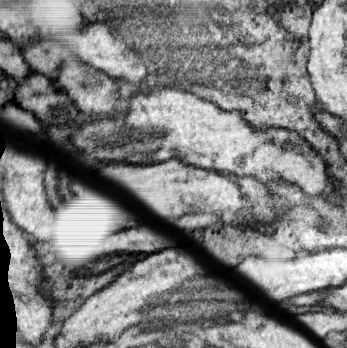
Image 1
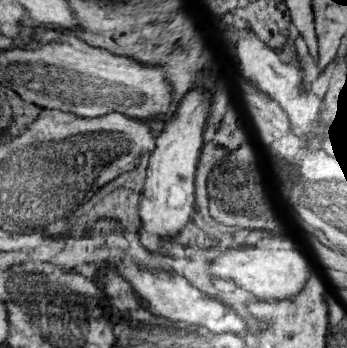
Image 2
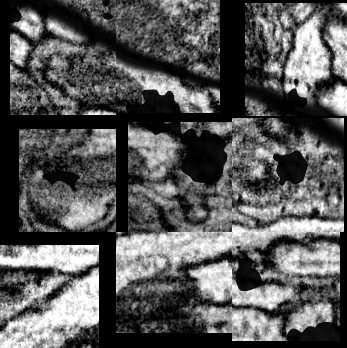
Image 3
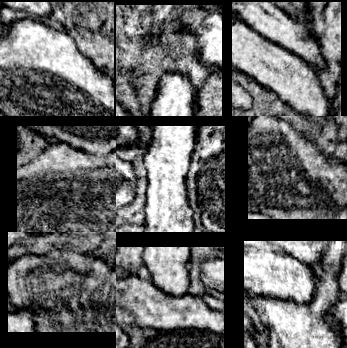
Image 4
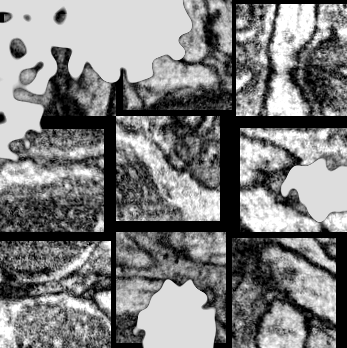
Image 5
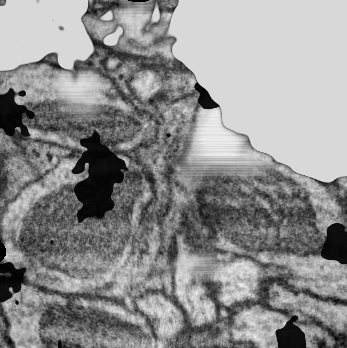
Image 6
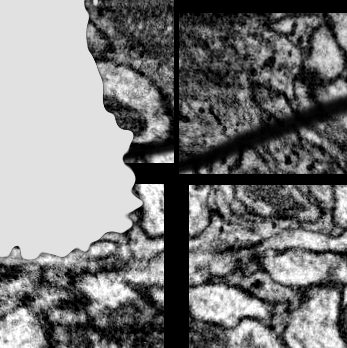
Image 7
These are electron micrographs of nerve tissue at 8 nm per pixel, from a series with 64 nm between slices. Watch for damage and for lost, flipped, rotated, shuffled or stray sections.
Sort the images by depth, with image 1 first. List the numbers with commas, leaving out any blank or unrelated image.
1, 3, 7, 2, 4, 5, 6

